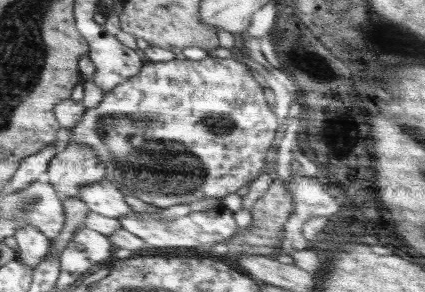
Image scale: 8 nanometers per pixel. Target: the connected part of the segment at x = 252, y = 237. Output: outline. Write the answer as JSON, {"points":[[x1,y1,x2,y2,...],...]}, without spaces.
{"points":[[279,178,273,180,271,185,269,185,268,190,265,192,265,195,261,196,261,198,259,198,251,208,252,210,250,213,253,219,253,222,251,222,251,228,249,228,249,230,237,230,235,236,231,236,229,240,225,241,227,250,225,250,224,256,233,258,233,260,239,260,239,256,245,256,245,254,249,254,249,256,275,256,278,253,279,244,281,242,279,234,284,232,285,223,293,209,292,198,286,190,283,181]]}

